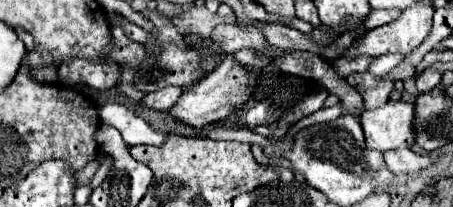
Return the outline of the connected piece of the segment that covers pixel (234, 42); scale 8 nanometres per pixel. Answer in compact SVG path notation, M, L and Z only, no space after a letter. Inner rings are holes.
M224 24L222 32L220 32L220 26L216 26L212 32L212 42L222 44L226 54L232 54L240 48L262 48L266 44L266 40L262 36L260 26L262 24L240 28L236 24Z

